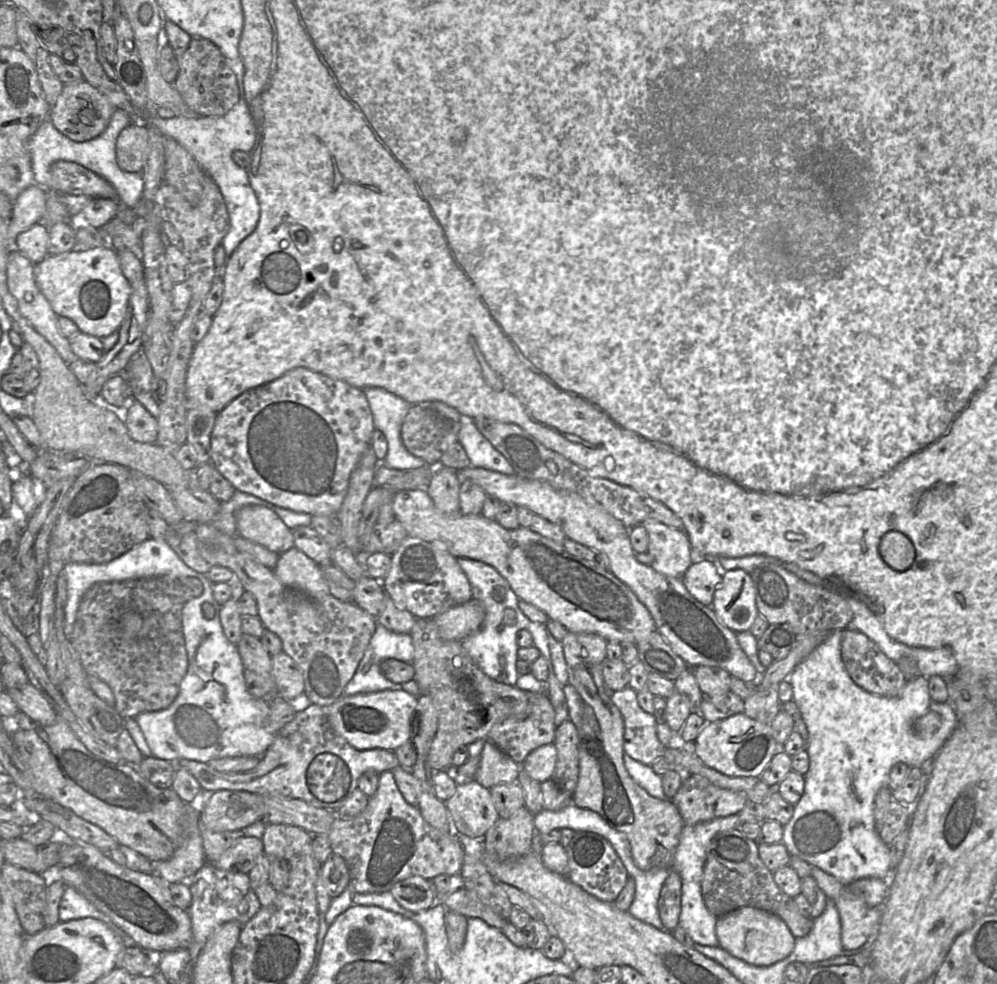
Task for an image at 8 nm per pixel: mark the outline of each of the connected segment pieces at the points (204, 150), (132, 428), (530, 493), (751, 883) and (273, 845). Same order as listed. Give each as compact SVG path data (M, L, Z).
M244 89L243 98L240 98L238 103L223 116L187 117L182 115L175 115L172 118L161 118L155 113L155 108L154 111L148 111L147 113L138 111L137 113L140 116L139 122L143 122L148 126L156 128L165 137L171 137L179 142L183 147L185 147L186 150L203 168L203 170L218 185L224 198L230 219L229 230L222 240L222 245L225 250L225 257L227 260L233 251L239 246L239 244L255 230L259 220L260 211L259 203L255 192L250 185L246 169L237 165L232 159L232 153L235 150L251 152L249 149L252 148L252 145L255 145L256 140L255 124L245 100Z
M130 400L126 405L125 425L130 436L142 443L155 443L158 435L157 418L137 400Z
M472 466L456 471L461 483L465 479L470 479L478 484L486 495L496 497L501 503L513 503L516 506L527 507L536 515L558 525L567 538L605 553L608 557L608 568L610 571L626 584L639 601L645 605L654 619L658 632L667 641L672 650L680 656L690 668L695 668L697 666L719 667L727 671L733 677L739 678L744 682L753 682L756 687L759 686L758 670L738 644L736 633L726 627L718 619L711 606L705 606L697 601L686 589L681 578L661 574L655 571L650 565L638 562L635 558L635 551L631 546L629 538L630 529L602 507L594 506L575 492L558 490L546 482L522 479L514 474L505 475L492 470Z
M737 828L720 832L710 841L704 864L702 896L707 909L718 918L741 907L755 907L779 916L795 938L807 935L813 927L813 920L804 917L794 898L775 883L773 873L759 857L758 844Z
M287 824L267 825L262 838L264 853L270 859L283 858L287 862L297 855L315 857L312 841L313 835Z

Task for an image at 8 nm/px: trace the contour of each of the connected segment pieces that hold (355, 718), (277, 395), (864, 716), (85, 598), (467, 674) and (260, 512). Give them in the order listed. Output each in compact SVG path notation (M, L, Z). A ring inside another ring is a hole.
M384 690L374 693L342 696L327 713L334 730L358 750L384 749L393 751L411 741L411 724L418 697L404 690Z
M298 367L286 372L276 380L243 392L218 412L211 434L211 462L238 491L252 494L276 506L304 512L311 516L337 514L347 494L350 476L365 450L370 447L374 428L372 413L362 389L321 373Z
M844 630L827 633L825 639L784 679L792 686L793 700L808 731L809 769L804 775L803 795L794 805L791 819L783 826L782 843L790 855L819 867L861 894L870 907L882 907L889 895L892 868L890 847L883 842L875 825L875 796L881 788L889 785L889 773L896 763L904 762L909 767L928 765L956 728L958 718L953 704L930 699L928 678L924 676L908 679L897 697L876 695L855 684L841 657ZM930 710L940 715L941 724L932 736L922 738L915 732L914 723Z
M164 575L164 576L133 578L122 581L97 582L93 584L83 594L77 612L77 619L74 623L75 630L74 630L74 640L72 645L75 651L77 652L80 662L83 665L87 674L98 677L100 680L102 680L104 683L106 683L109 686L115 698L114 708L124 719L135 718L136 716L144 712L153 712L153 711L160 711L166 709L176 699L179 693L179 687L181 681L184 678L188 668L188 656L187 656L185 638L182 627L182 609L187 601L200 596L202 592L203 592L202 582L195 577L176 577L176 576ZM128 612L137 612L138 614L140 614L142 619L141 627L138 630L138 633L135 637L121 637L120 629L119 627L117 627L117 623L122 617L122 615Z
M417 618L410 632L413 645L414 681L420 693L432 698L438 713L438 729L428 763L434 772L449 768L454 753L463 746L487 740L491 729L506 719L525 719L541 693L523 691L488 677L462 646L462 641L443 640L431 618Z
M247 505L236 513L237 534L278 554L294 546L292 530L271 509Z

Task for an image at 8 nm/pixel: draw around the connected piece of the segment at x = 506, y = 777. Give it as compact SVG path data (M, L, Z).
M486 741L481 751L479 768L474 781L487 789L499 784L516 783L521 766L503 753L495 744Z

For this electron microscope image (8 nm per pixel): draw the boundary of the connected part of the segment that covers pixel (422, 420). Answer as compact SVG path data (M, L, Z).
M411 405L401 427L401 440L413 456L421 458L426 464L440 460L447 448L458 441L460 423L447 419L434 411L429 405Z

